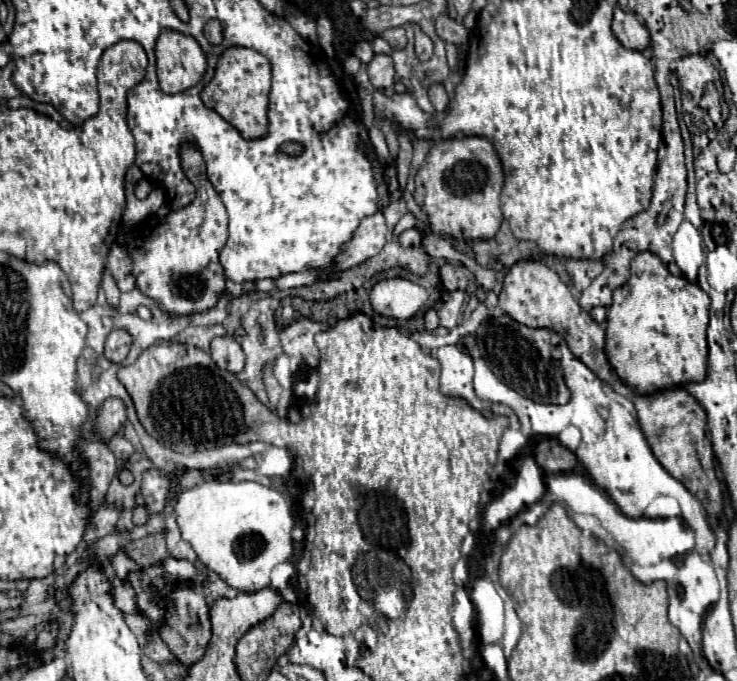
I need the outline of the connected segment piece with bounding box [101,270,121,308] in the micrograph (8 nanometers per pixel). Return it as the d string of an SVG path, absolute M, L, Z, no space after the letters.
M105 270L103 272L103 282L101 282L101 286L103 286L103 290L105 290L105 296L107 296L107 302L113 306L113 308L117 308L117 304L119 304L119 288L117 288L117 282L115 282L115 278L113 278L113 274L109 272L109 270Z

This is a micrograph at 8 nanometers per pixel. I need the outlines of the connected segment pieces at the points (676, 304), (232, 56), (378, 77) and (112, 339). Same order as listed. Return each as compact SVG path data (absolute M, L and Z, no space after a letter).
M641 252L633 258L631 276L625 286L613 292L613 304L607 312L607 342L605 350L611 366L635 392L651 394L663 388L673 388L685 382L701 382L707 372L707 330L709 322L709 296L697 284L687 282L683 276L673 276L667 266L653 252Z
M227 48L217 62L213 80L203 88L201 98L205 106L221 114L229 124L237 128L243 138L265 138L267 134L267 108L271 90L271 62L251 48Z
M375 54L373 60L367 64L367 74L371 84L377 90L389 90L395 84L395 68L393 60L387 54Z
M113 330L105 340L105 358L109 362L121 364L129 354L131 344L133 344L133 336L127 330Z

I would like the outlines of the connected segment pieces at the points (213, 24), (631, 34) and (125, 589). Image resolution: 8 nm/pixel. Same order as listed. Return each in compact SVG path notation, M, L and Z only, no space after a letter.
M209 20L205 24L205 38L209 44L221 44L223 42L223 34L221 34L221 24L217 20Z
M615 8L615 16L613 16L613 32L617 36L617 40L631 50L645 50L651 42L651 34L647 30L647 26L643 22L637 20L637 16L629 10L623 8Z
M113 578L111 580L111 586L113 586L113 600L115 600L115 606L119 610L123 610L125 614L135 614L135 592L131 588L129 582L125 580L119 580L119 578Z

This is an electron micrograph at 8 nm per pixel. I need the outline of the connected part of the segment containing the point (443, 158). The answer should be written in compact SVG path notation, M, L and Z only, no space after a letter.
M461 136L447 138L433 146L415 178L415 200L429 214L429 226L435 234L449 234L465 240L493 238L503 222L501 196L503 168L487 138Z

